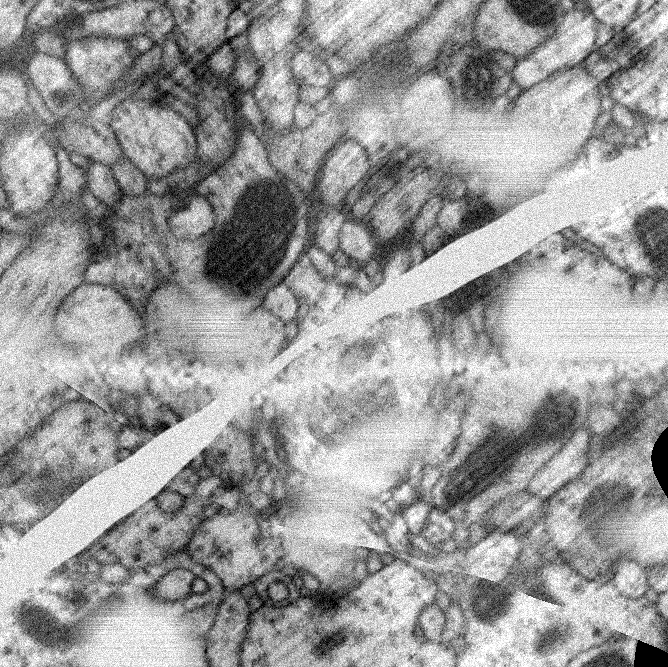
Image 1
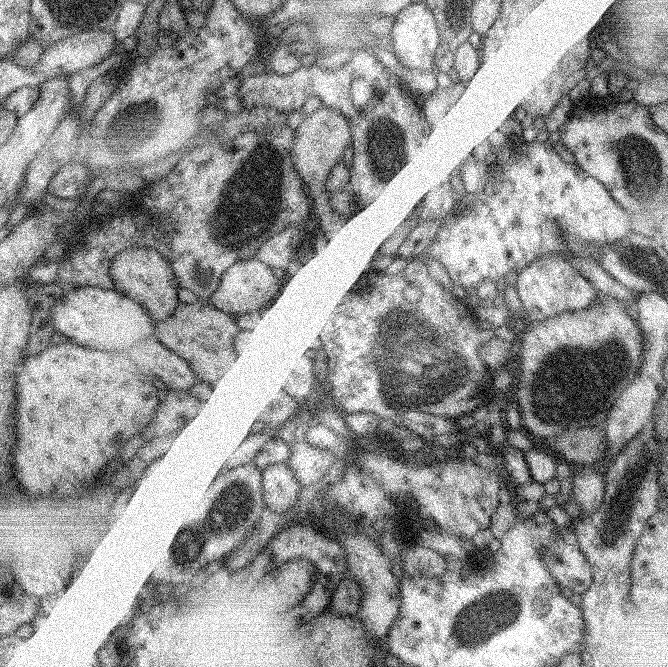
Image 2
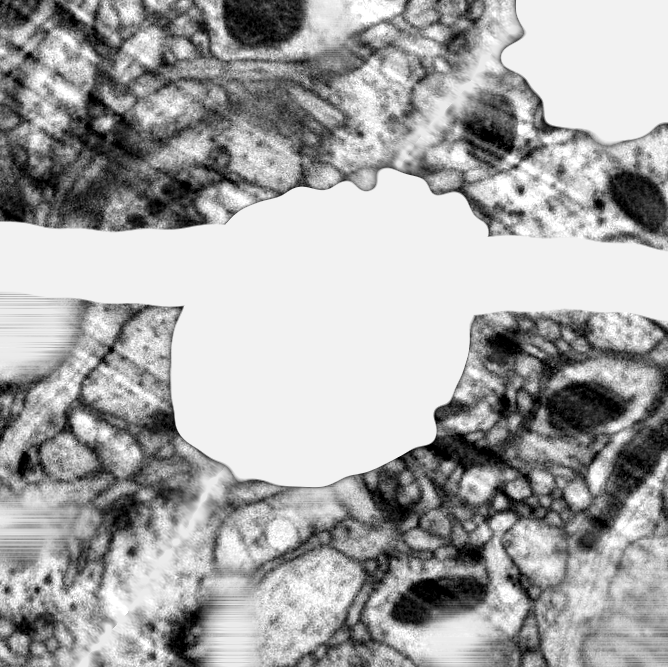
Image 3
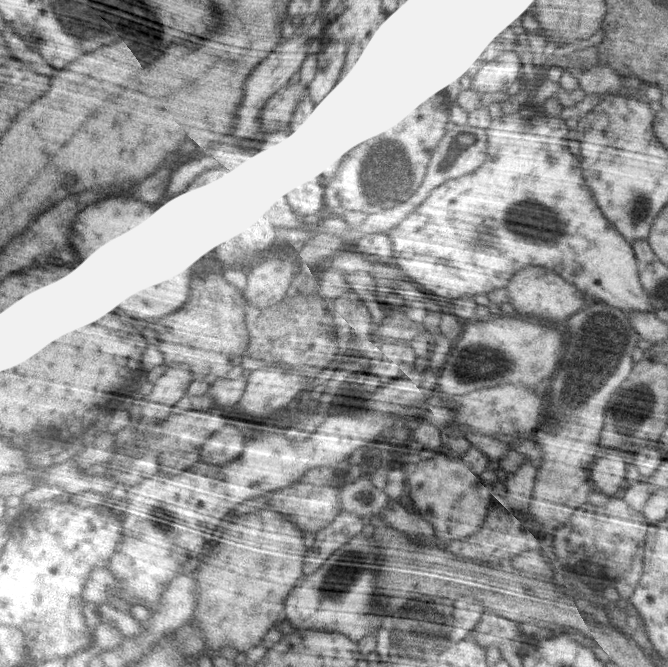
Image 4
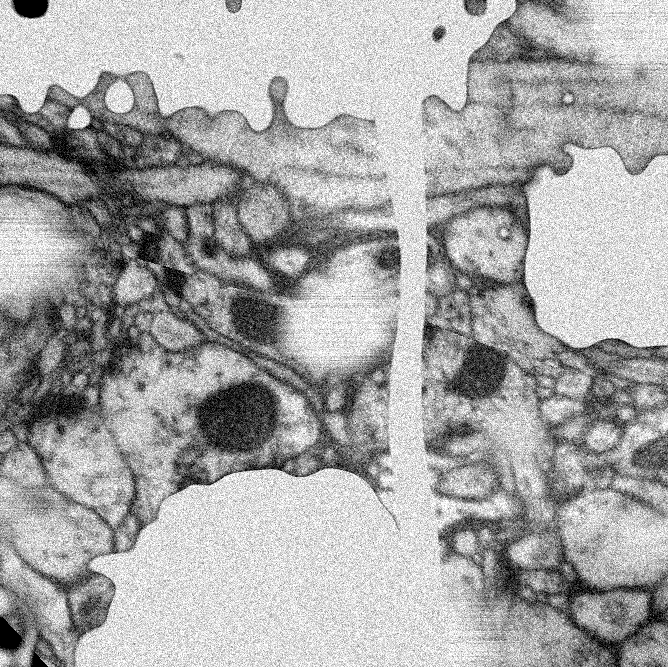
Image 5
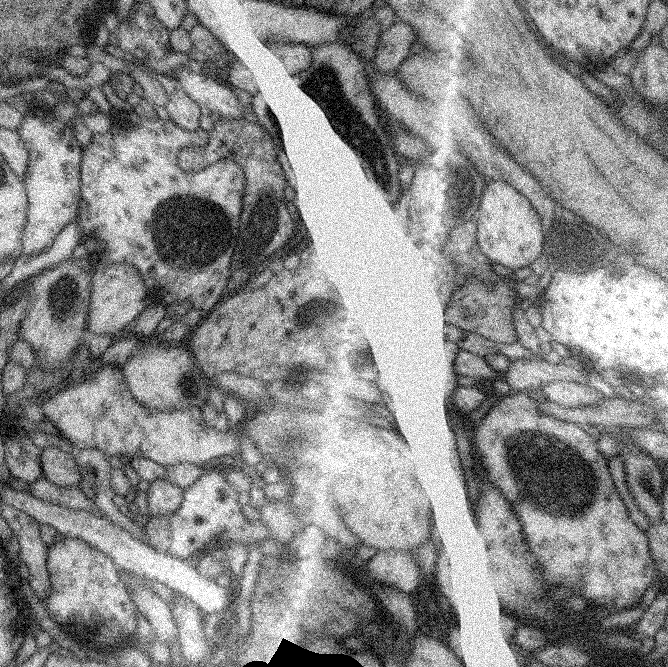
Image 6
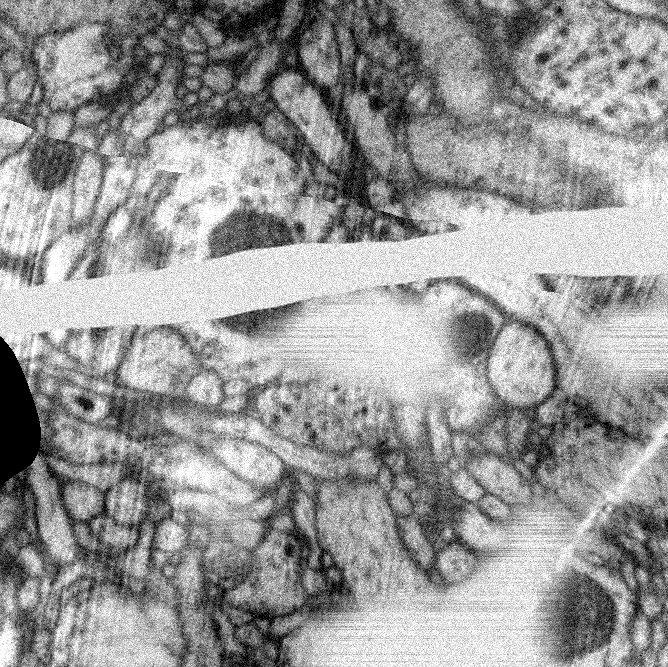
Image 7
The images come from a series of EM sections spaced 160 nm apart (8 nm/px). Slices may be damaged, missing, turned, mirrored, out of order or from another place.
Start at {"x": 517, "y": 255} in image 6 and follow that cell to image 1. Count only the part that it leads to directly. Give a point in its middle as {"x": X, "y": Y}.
{"x": 94, "y": 318}

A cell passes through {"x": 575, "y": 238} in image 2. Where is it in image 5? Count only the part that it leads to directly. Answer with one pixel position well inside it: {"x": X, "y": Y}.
{"x": 190, "y": 417}

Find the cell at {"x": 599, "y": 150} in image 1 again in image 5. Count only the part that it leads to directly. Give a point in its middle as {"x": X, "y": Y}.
{"x": 83, "y": 463}

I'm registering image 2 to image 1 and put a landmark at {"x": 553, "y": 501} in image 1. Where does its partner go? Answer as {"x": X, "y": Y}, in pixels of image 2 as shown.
{"x": 643, "y": 434}

